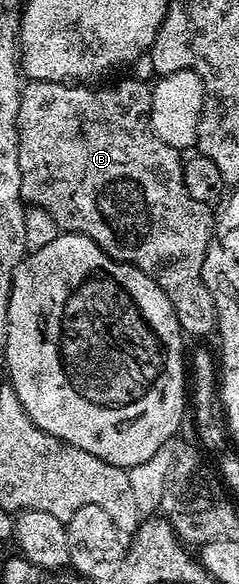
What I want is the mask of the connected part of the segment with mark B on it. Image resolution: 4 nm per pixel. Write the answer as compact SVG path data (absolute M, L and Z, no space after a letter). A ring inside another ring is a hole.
M125 78L122 82L111 83L110 86L100 86L94 88L89 84L34 82L32 80L26 81L22 85L19 116L17 117L19 180L21 181L22 199L30 207L37 207L43 212L49 213L51 218L55 220L58 231L87 236L91 240L95 240L95 244L99 244L99 248L103 248L103 252L107 252L107 256L111 256L116 262L126 262L139 268L147 276L151 276L151 280L155 280L155 284L163 290L167 300L171 300L173 311L177 314L182 331L186 335L192 336L194 334L197 338L205 338L208 334L212 335L217 328L217 309L215 308L215 300L211 300L204 282L201 281L201 273L209 242L213 239L214 211L206 203L195 200L191 196L191 192L187 192L182 151L176 150L170 144L165 144L163 140L159 140L159 136L152 130L152 125L149 122L152 110L150 83L140 82L137 78Z

